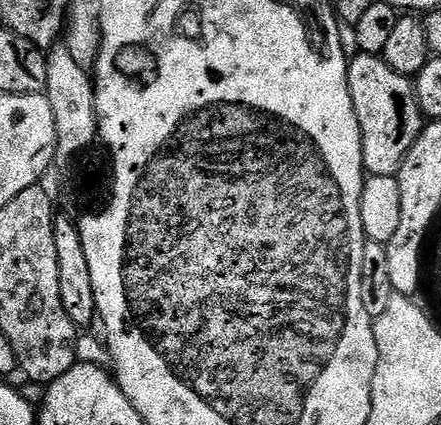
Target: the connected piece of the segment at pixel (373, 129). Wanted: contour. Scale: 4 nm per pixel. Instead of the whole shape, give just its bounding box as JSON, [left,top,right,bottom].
[347,52,423,176]

